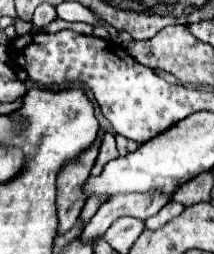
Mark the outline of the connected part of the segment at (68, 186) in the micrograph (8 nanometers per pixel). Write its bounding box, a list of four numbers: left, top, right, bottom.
[57,138,99,236]

